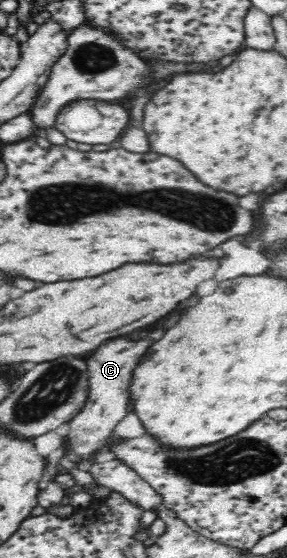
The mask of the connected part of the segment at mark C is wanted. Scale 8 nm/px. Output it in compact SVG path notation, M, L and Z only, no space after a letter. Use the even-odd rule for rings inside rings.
M119 336L103 342L99 350L87 358L89 371L89 394L83 410L69 421L70 431L65 438L68 454L82 459L94 452L114 432L117 423L125 416L126 406L131 399L131 378L147 352L149 340L133 340L131 336Z

